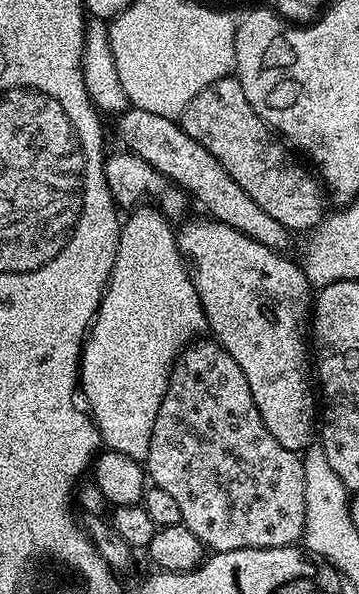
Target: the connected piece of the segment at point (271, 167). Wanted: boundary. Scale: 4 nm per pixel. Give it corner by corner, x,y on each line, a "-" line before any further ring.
227,76
208,84
208,88
204,88
200,96
195,96
188,108
184,108
180,115
180,124
184,132
192,136
192,140
200,140
200,144
204,144
204,148
208,148
208,152
212,152
212,156
216,156
216,160
224,164
232,180
236,180
236,184
240,184
240,188
244,188
244,192
248,192
248,196
252,196
252,200
256,200
256,204
260,204
260,208
264,208
264,212
268,212
272,220
280,220
280,224
284,224
292,232
313,231
323,221
328,210
323,183
313,173
310,175
290,155
291,147
270,129
270,125
258,115
252,104
248,104
248,96
244,96
244,88
238,83
237,77

